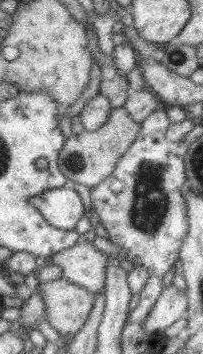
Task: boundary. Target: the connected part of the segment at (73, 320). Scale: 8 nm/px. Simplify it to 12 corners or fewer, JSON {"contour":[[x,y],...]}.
{"contour":[[63,277],[39,282],[45,318],[74,336],[94,297]]}

